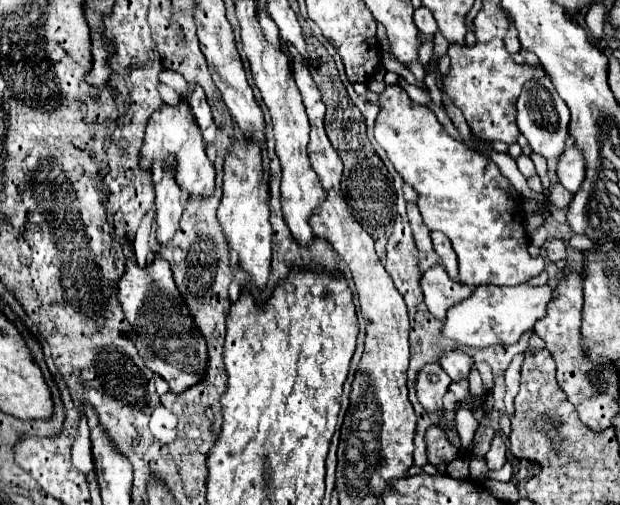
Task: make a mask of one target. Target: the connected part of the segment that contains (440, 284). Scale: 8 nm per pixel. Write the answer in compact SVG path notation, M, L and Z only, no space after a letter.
M431 267L421 277L425 305L435 319L445 319L445 313L453 303L467 299L473 289L469 285L453 281L443 267Z

